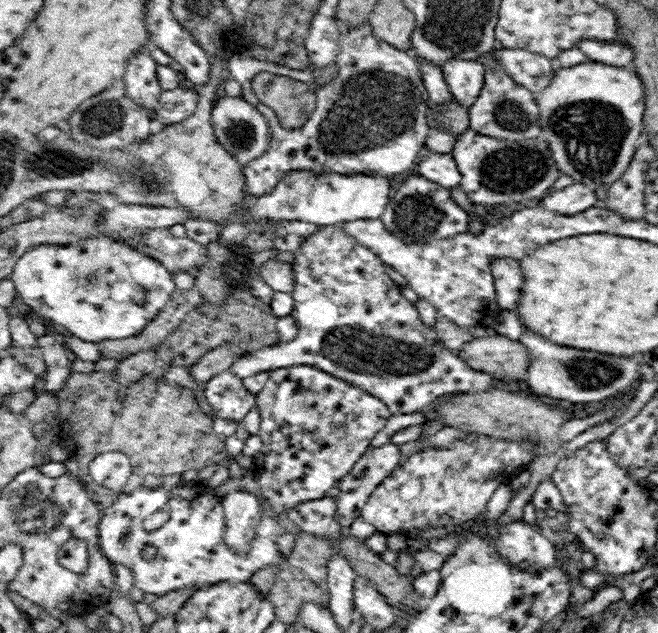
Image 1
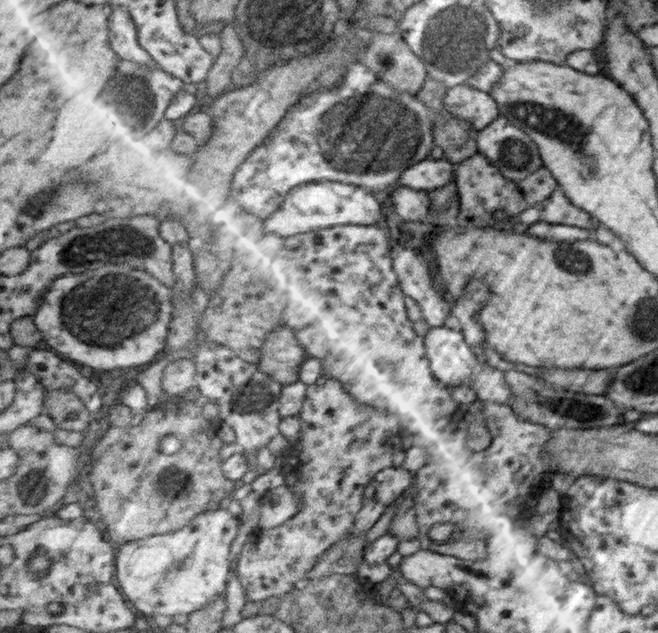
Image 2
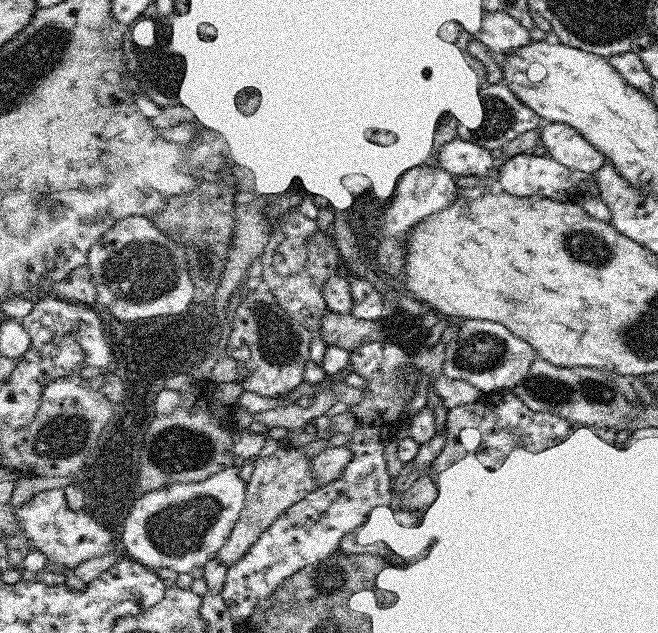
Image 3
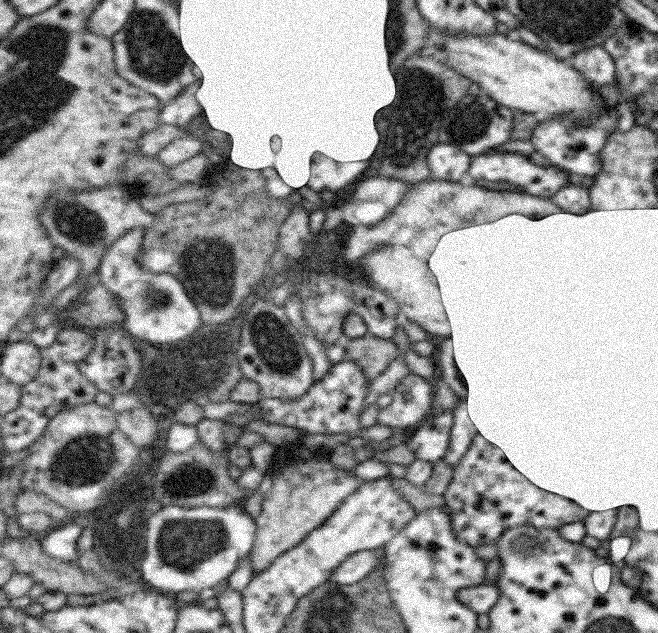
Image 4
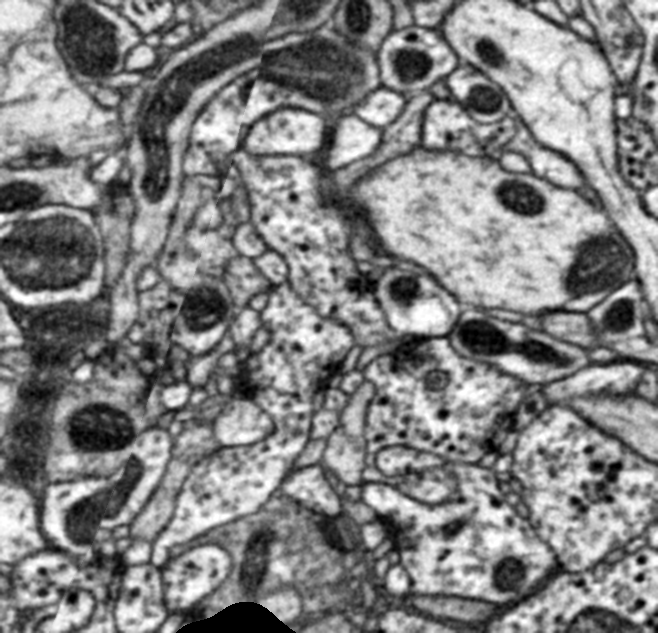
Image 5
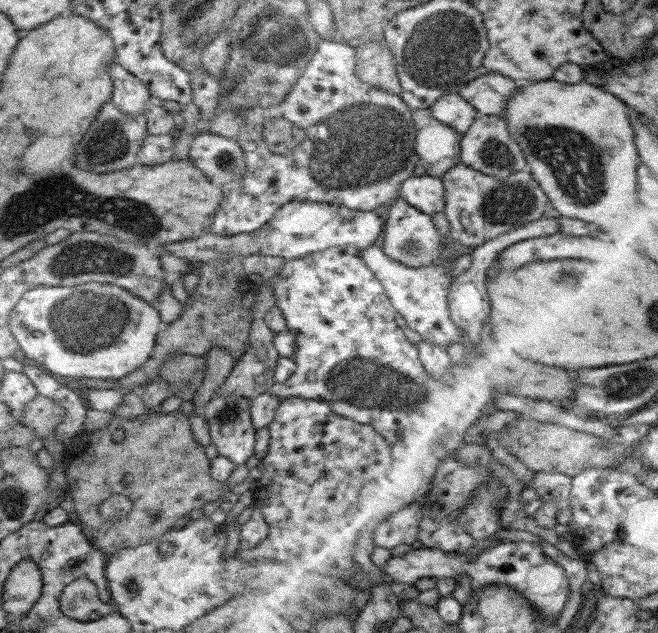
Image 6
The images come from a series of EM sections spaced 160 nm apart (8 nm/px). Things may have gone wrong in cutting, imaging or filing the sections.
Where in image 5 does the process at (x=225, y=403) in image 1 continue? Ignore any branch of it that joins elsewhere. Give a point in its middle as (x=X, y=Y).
(x=194, y=311)

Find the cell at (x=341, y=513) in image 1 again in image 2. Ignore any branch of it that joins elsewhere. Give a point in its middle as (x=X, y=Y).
(x=390, y=485)

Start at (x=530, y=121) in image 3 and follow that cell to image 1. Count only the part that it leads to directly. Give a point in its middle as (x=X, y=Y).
(x=466, y=78)

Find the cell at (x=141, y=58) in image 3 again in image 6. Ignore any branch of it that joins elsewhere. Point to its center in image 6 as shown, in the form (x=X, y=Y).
(x=116, y=140)

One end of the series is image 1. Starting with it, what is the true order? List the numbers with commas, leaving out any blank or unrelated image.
1, 6, 2, 5, 3, 4

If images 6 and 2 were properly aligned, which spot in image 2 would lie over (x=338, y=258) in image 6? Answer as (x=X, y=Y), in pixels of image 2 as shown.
(x=350, y=243)

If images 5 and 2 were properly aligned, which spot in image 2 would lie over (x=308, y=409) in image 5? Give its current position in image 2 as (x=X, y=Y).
(x=364, y=482)

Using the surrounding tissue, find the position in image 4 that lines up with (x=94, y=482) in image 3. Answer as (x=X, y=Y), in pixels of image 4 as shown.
(x=106, y=511)

